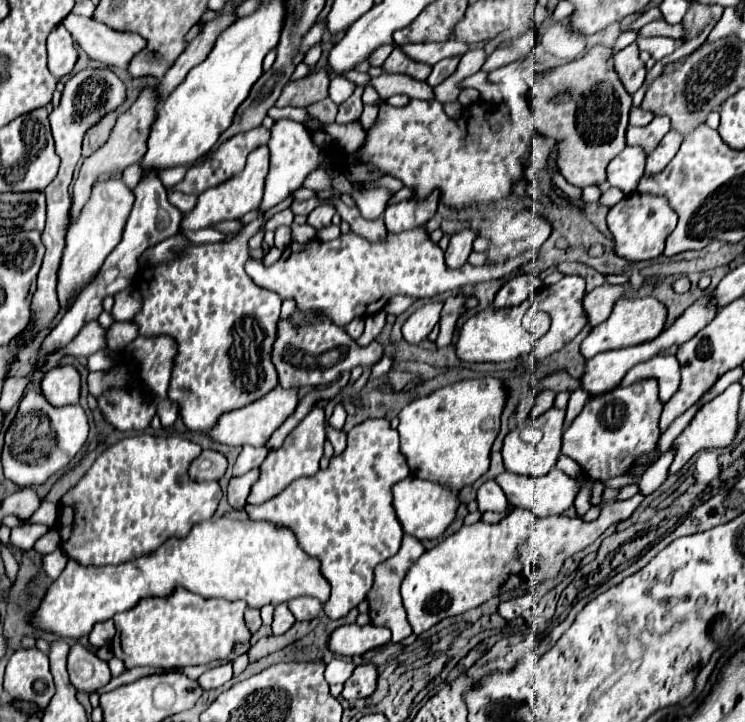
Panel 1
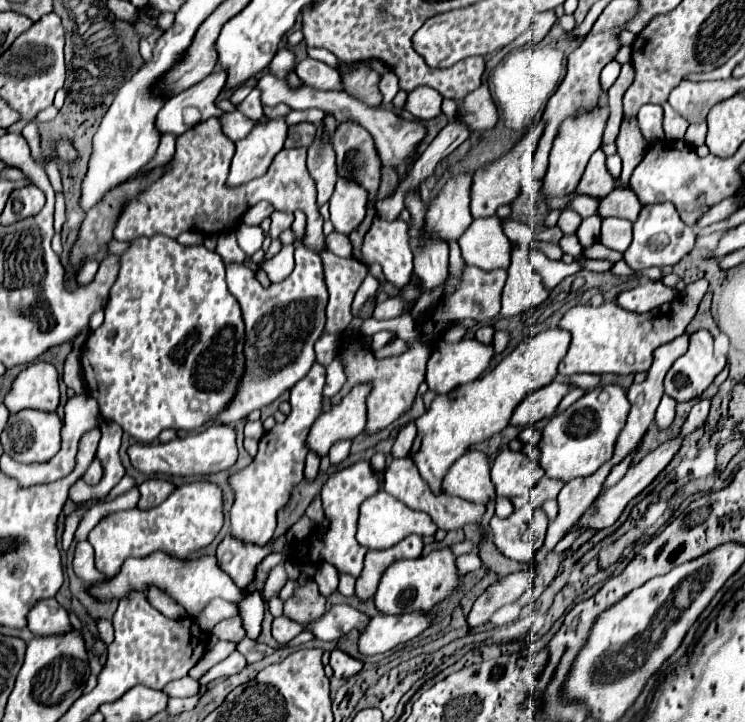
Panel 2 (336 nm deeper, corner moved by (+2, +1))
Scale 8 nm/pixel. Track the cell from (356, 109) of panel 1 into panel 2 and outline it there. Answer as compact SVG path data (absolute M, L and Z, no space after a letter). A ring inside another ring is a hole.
M341 122L333 136L333 150L337 154L339 176L357 180L369 190L369 200L375 200L381 160L371 134L357 122Z

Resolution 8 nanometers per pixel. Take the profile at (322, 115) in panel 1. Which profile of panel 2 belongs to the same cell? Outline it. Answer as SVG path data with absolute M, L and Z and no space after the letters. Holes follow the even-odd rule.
M311 122L293 124L293 126L289 126L285 148L297 148L297 146L309 148L313 144L313 140L315 140L315 134L317 134L317 126L311 124Z

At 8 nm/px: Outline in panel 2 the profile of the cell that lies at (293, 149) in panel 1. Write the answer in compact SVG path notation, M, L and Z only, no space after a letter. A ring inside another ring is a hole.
M227 112L221 116L221 126L225 130L225 134L231 140L241 140L243 136L247 136L257 124L265 124L269 118L263 116L261 120L251 120L247 116L243 116L241 112Z

